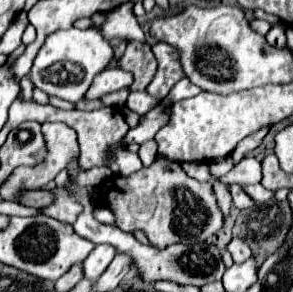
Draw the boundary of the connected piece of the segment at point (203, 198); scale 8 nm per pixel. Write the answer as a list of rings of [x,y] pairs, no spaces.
[[[157,156],[149,168],[141,168],[131,176],[111,176],[101,186],[99,200],[115,210],[115,224],[121,230],[143,230],[159,248],[179,242],[203,242],[217,234],[225,224],[225,216],[217,206],[213,184],[187,176],[177,162],[165,156]]]

